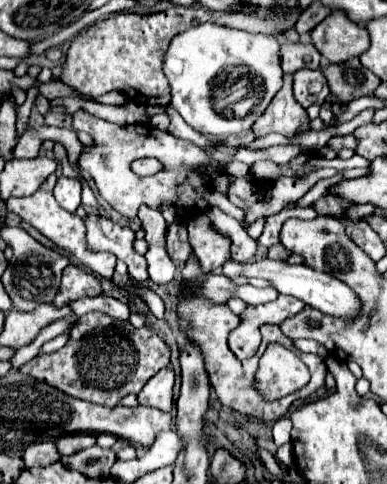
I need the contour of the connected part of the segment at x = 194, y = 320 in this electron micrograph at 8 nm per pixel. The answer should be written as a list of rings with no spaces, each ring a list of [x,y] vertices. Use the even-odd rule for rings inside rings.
[[[192,288],[192,294],[182,294],[182,296],[180,296],[178,316],[180,316],[184,322],[188,322],[186,336],[200,348],[202,358],[204,358],[204,364],[206,364],[206,372],[208,372],[208,376],[210,376],[210,384],[214,386],[214,390],[216,390],[216,394],[218,394],[218,400],[220,400],[224,406],[228,406],[228,408],[234,408],[234,410],[238,410],[238,412],[242,412],[242,414],[256,416],[256,418],[260,418],[260,420],[264,420],[264,422],[276,422],[278,418],[282,418],[282,414],[288,412],[288,408],[292,406],[294,400],[306,398],[306,396],[310,396],[312,392],[316,392],[318,388],[324,386],[324,376],[326,376],[326,372],[328,372],[326,358],[322,358],[322,356],[318,356],[318,354],[304,354],[304,352],[300,352],[298,348],[294,348],[294,344],[290,342],[290,338],[284,336],[284,332],[280,330],[280,326],[272,326],[272,324],[260,326],[262,337],[260,348],[258,348],[258,352],[256,352],[252,358],[248,358],[248,360],[242,362],[242,360],[238,360],[238,358],[232,354],[232,350],[230,350],[228,344],[226,344],[228,332],[234,330],[234,328],[242,322],[242,318],[240,318],[238,314],[234,314],[226,304],[208,302],[204,296],[200,296],[200,294]],[[272,342],[278,342],[278,344],[282,344],[284,348],[288,348],[288,350],[292,350],[294,354],[298,354],[300,360],[308,366],[312,378],[310,378],[310,384],[306,384],[302,390],[296,390],[296,392],[292,392],[292,394],[288,394],[288,396],[284,396],[284,398],[280,398],[280,400],[272,400],[272,402],[270,402],[270,400],[266,400],[266,398],[254,388],[254,374],[256,374],[256,370],[258,370],[260,356],[264,354],[266,346],[272,344]]]

